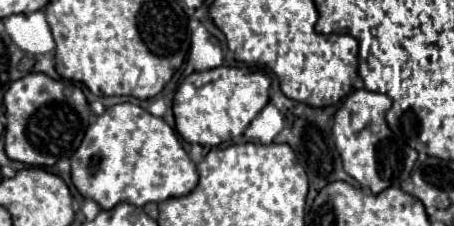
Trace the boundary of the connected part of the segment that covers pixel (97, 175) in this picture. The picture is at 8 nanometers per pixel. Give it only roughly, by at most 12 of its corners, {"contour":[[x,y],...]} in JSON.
{"contour":[[139,105],[95,117],[71,181],[101,209],[195,189],[175,131]]}

